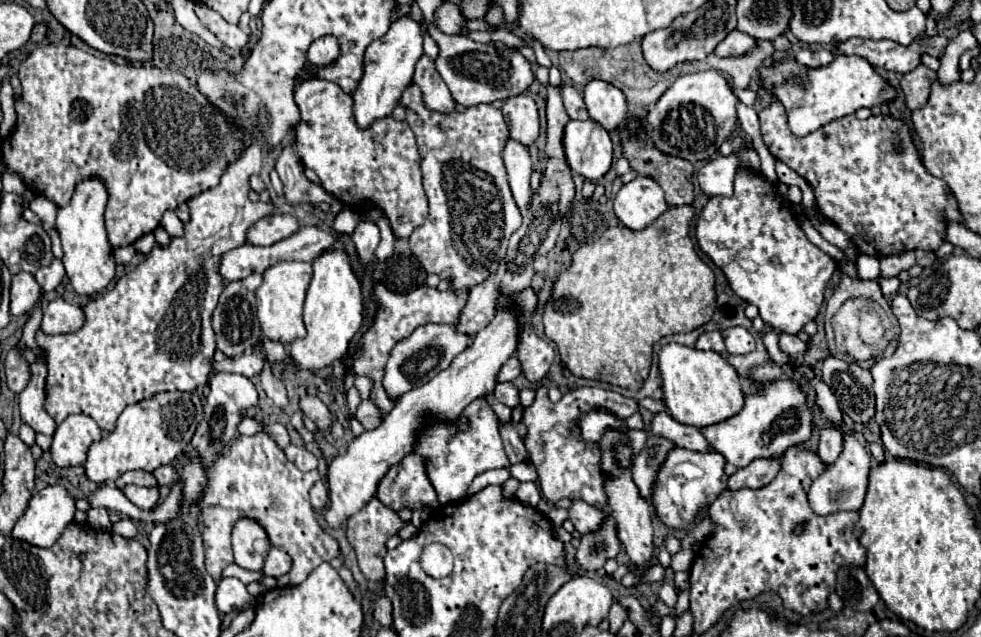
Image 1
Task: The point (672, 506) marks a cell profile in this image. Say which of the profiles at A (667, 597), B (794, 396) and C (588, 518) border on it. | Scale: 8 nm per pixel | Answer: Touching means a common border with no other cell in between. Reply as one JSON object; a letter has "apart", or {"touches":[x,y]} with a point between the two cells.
{"A":"apart","B":{"touches":[720,454]},"C":"apart"}

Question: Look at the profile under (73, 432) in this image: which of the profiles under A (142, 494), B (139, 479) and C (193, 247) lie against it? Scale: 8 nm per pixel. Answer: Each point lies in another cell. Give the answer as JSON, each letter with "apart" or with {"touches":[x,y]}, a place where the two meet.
{"A":"apart","B":"apart","C":{"touches":[87,416]}}

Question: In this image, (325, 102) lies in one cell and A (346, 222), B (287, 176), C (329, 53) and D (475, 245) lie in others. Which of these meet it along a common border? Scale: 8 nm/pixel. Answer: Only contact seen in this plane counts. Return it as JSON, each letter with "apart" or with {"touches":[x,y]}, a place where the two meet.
{"A":{"touches":[352,210]},"B":{"touches":[299,156]},"C":{"touches":[305,80]},"D":{"touches":[421,176]}}

